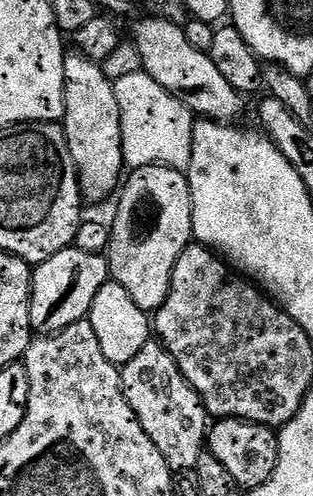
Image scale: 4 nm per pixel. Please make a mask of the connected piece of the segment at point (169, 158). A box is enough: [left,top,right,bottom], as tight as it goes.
[115,73,196,171]

